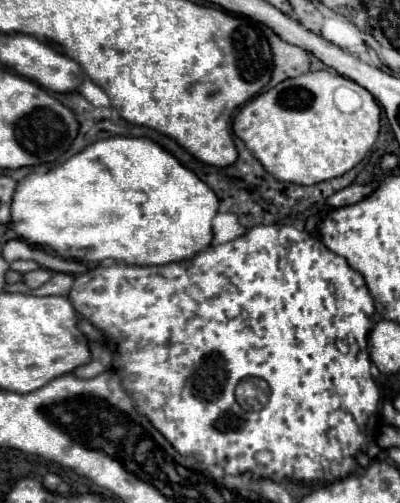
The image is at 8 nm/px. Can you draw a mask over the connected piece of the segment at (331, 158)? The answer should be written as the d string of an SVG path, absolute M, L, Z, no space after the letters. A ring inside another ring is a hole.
M320 70L284 80L268 92L252 98L244 108L240 108L232 130L276 180L310 186L346 174L368 156L380 132L380 106L374 96L354 80ZM338 106L358 106L358 110L342 112Z

